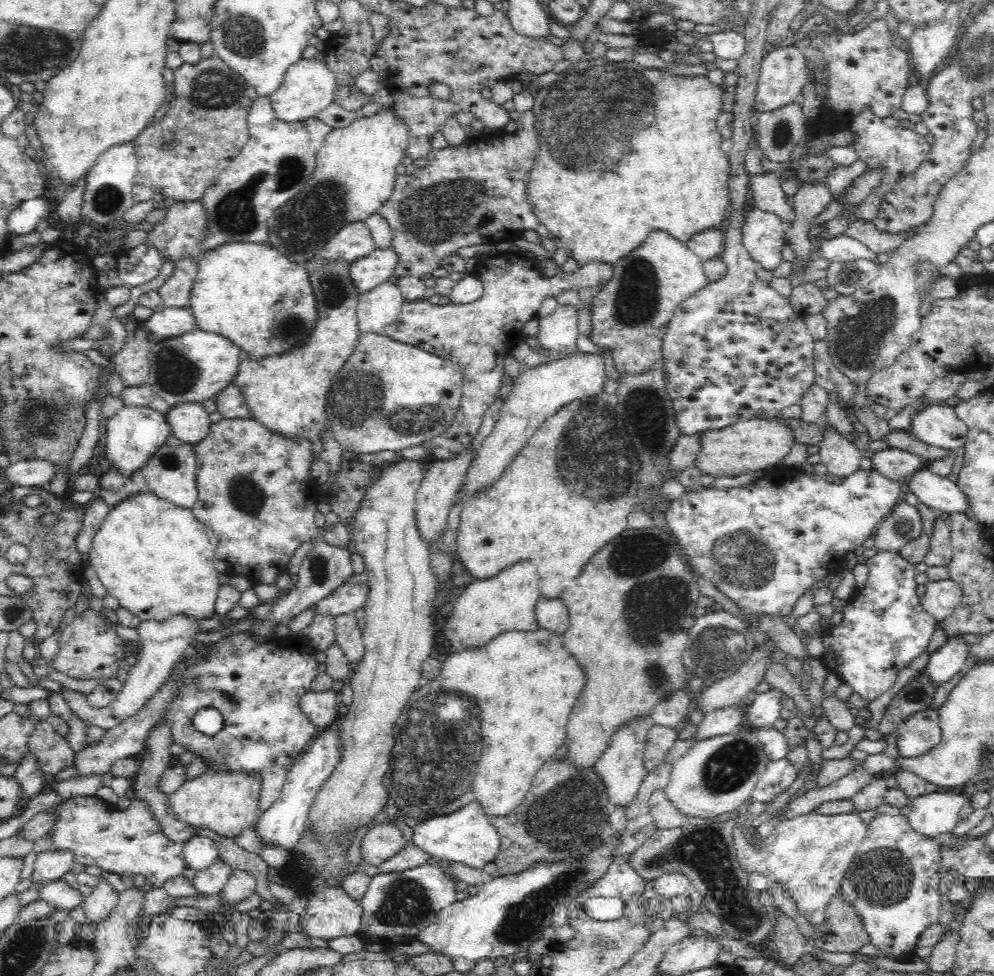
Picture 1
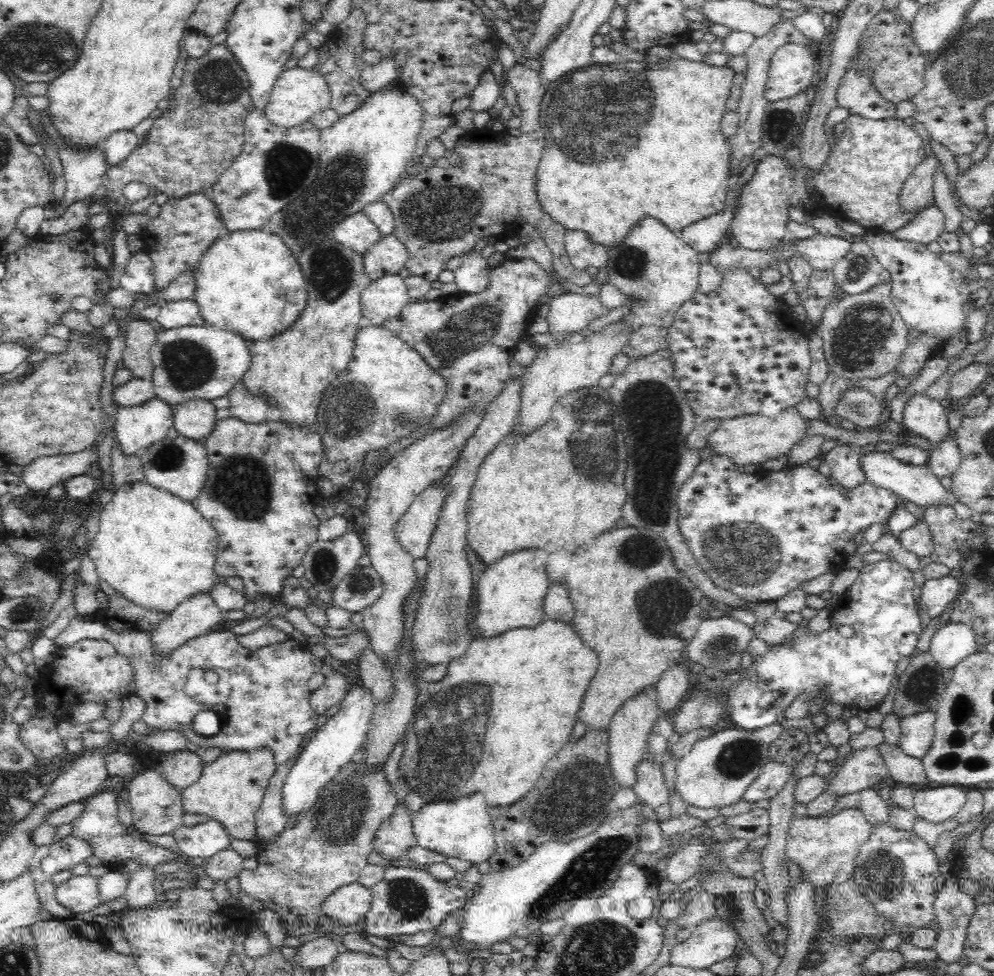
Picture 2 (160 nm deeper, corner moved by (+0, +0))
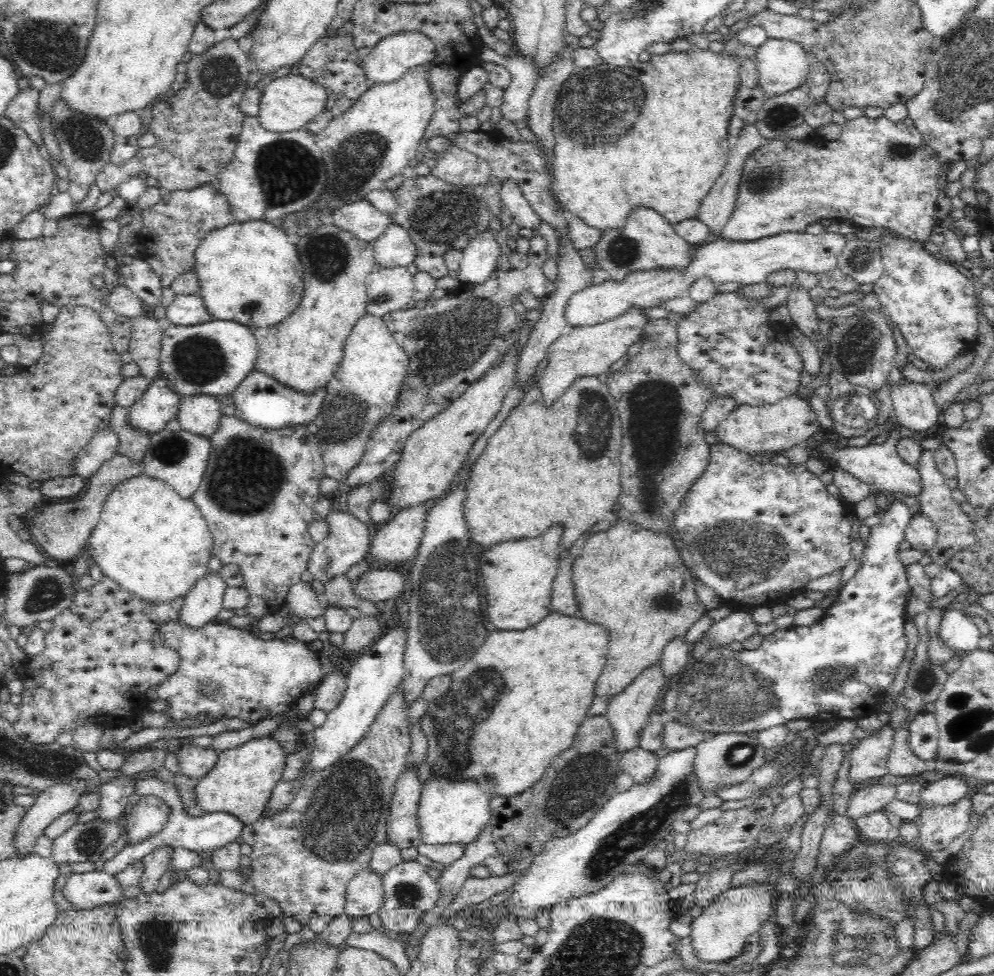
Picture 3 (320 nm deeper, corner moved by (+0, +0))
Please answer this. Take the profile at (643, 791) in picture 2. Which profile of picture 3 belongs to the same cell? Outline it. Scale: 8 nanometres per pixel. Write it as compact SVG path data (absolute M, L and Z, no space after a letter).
M640 747L626 750L619 754L618 766L620 772L628 773L635 783L652 780L658 762L653 752Z

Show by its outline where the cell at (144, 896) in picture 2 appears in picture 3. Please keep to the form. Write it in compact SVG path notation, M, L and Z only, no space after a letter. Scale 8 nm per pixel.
M162 844L158 848L154 848L152 852L148 852L143 858L143 876L141 880L141 893L152 893L158 886L160 878L168 872L170 866L171 854L176 850L173 846Z

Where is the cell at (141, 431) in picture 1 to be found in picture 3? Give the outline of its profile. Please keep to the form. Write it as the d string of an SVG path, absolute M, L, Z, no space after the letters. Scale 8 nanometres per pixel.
M159 375L148 384L142 398L129 407L128 426L134 428L134 431L143 431L148 434L161 432L171 420L177 419L181 400L182 398L168 386L167 379Z

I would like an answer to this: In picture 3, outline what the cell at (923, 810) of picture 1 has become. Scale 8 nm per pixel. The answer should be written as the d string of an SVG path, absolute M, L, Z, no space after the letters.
M946 775L927 785L921 792L921 800L929 804L952 804L970 796L976 785L961 775Z

